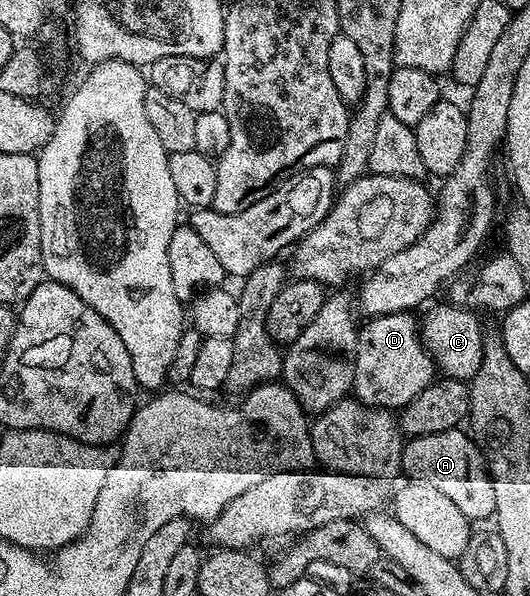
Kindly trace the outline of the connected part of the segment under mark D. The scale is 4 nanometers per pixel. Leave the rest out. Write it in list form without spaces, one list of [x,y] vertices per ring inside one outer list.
[[[411,312],[402,314],[383,314],[380,318],[371,318],[359,326],[359,339],[355,349],[355,371],[351,385],[354,397],[367,406],[377,406],[388,412],[402,411],[426,386],[437,378],[434,358],[427,352],[421,337],[421,326]]]

